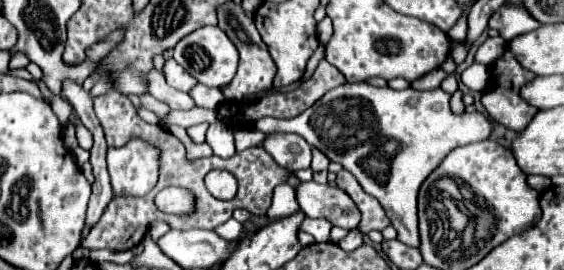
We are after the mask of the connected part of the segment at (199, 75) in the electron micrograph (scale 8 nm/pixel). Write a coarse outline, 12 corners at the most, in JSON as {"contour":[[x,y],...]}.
{"contour":[[217,27],[175,45],[175,61],[207,87],[227,85],[239,53]]}

